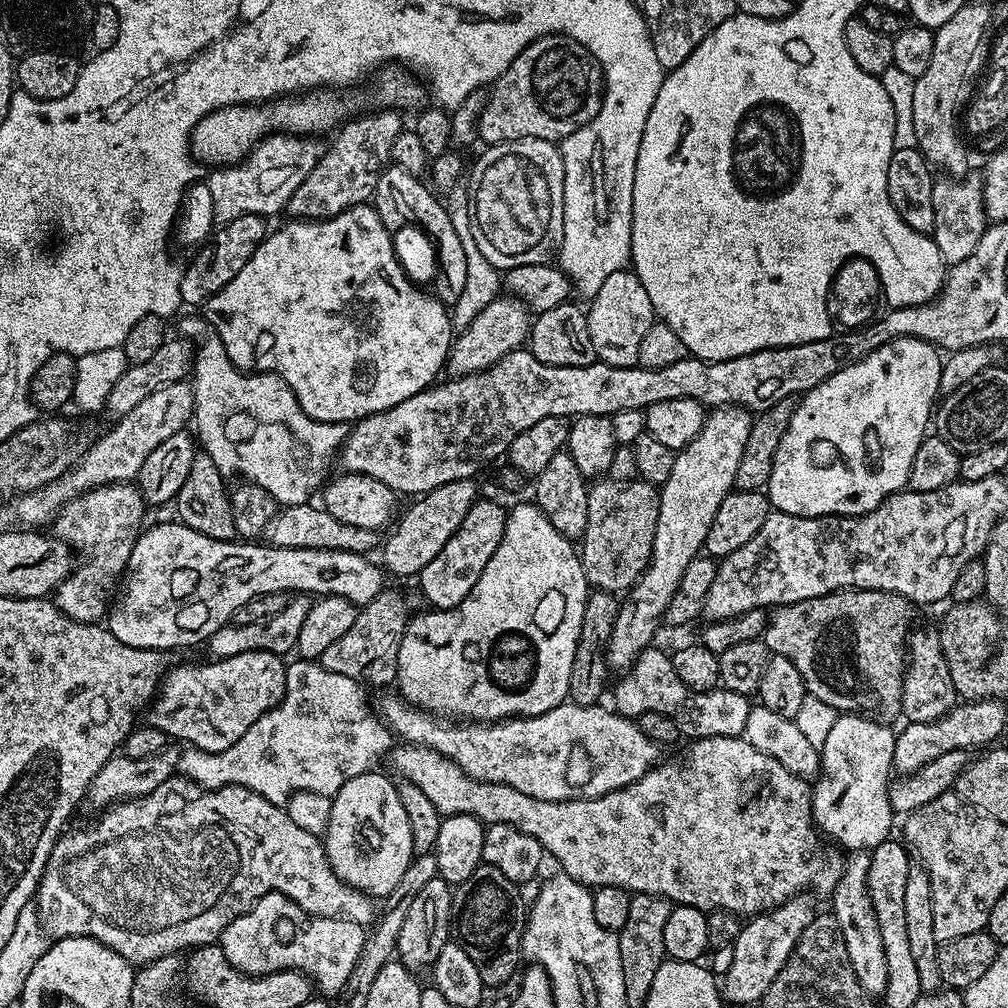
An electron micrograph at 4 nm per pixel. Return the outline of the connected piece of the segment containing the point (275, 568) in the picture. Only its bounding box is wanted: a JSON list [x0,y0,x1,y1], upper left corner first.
[106,522,386,650]

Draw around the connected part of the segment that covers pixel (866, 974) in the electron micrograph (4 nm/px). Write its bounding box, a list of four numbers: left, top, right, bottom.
[830,851,886,998]

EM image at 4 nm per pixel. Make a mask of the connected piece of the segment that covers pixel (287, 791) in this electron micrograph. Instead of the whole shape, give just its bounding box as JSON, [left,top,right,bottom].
[179,658,394,806]

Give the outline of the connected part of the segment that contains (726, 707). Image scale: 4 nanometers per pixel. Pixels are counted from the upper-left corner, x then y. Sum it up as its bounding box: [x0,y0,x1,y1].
[615,646,753,740]

